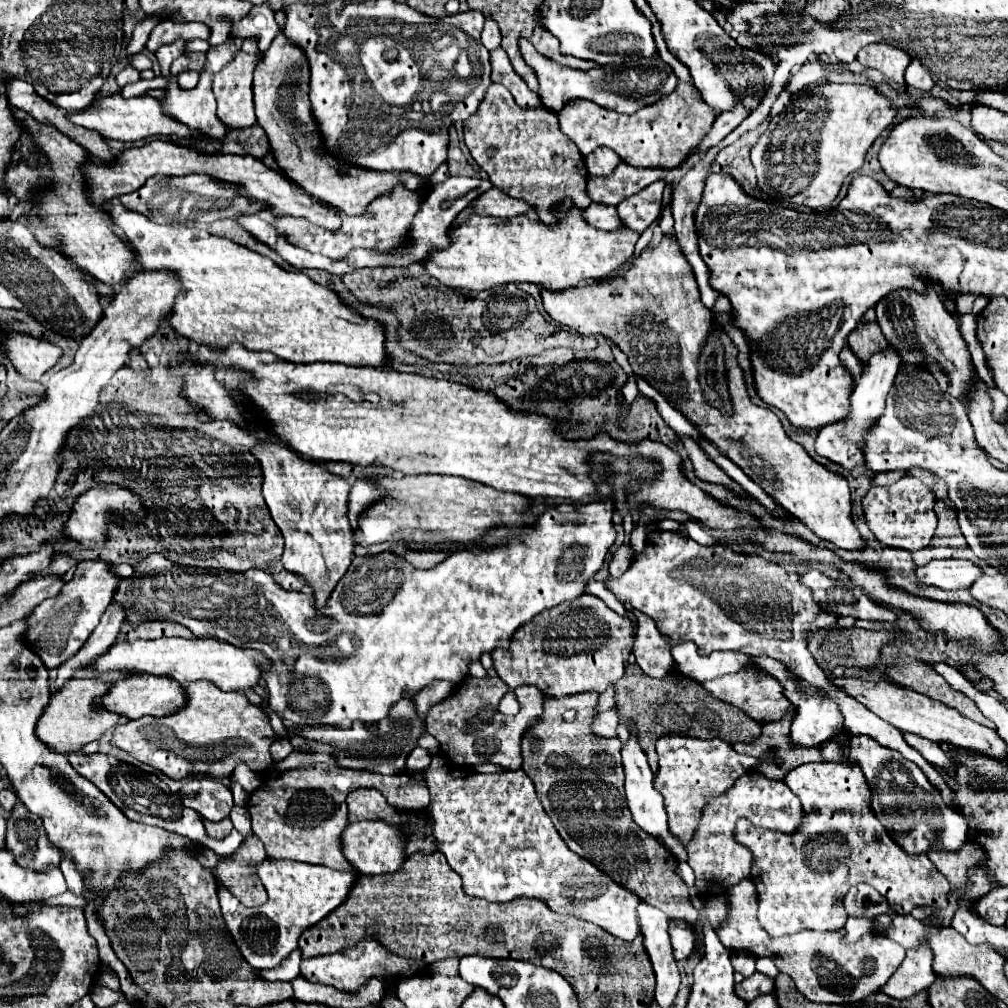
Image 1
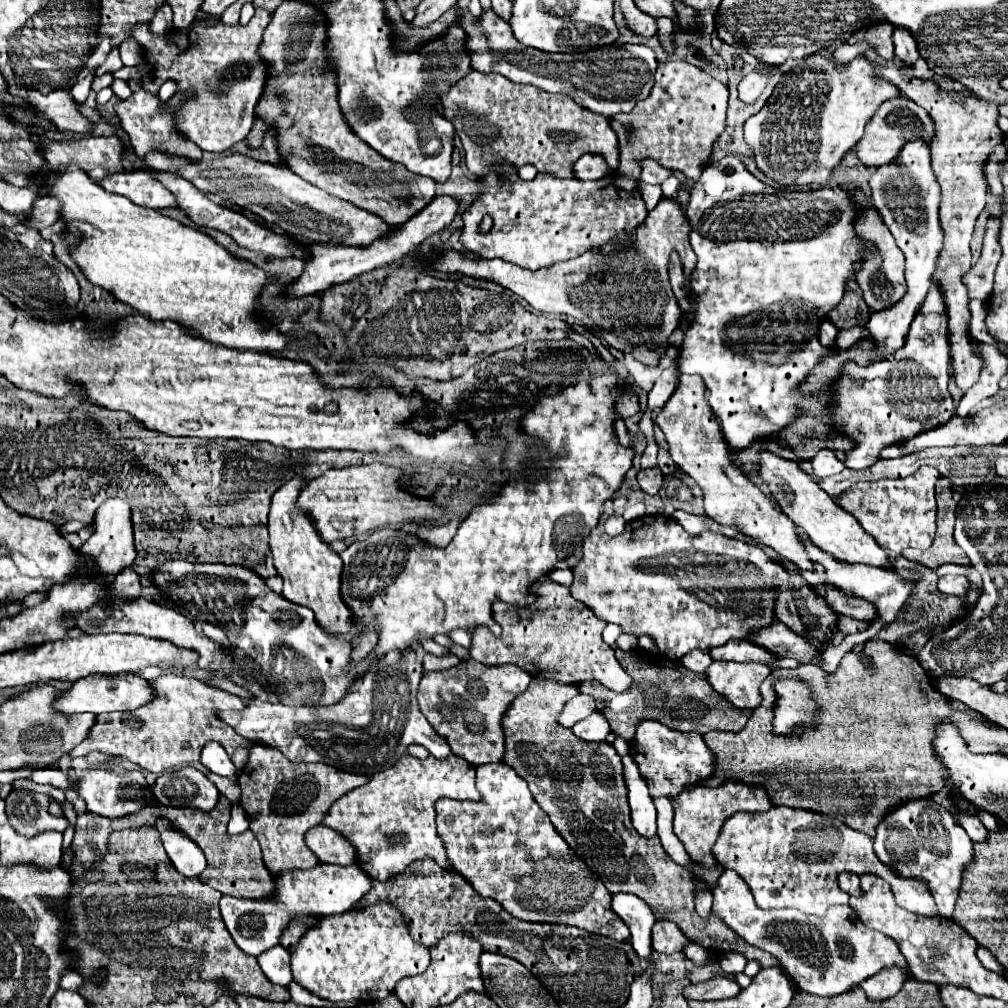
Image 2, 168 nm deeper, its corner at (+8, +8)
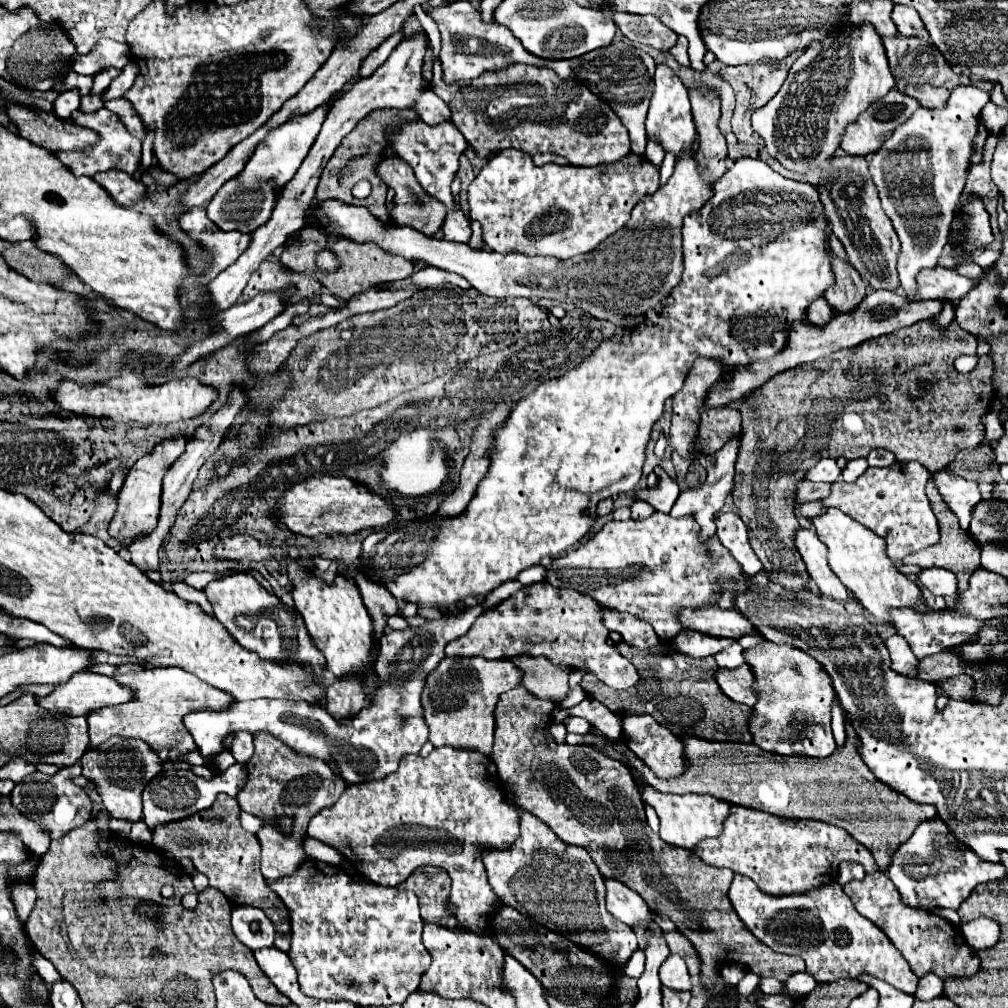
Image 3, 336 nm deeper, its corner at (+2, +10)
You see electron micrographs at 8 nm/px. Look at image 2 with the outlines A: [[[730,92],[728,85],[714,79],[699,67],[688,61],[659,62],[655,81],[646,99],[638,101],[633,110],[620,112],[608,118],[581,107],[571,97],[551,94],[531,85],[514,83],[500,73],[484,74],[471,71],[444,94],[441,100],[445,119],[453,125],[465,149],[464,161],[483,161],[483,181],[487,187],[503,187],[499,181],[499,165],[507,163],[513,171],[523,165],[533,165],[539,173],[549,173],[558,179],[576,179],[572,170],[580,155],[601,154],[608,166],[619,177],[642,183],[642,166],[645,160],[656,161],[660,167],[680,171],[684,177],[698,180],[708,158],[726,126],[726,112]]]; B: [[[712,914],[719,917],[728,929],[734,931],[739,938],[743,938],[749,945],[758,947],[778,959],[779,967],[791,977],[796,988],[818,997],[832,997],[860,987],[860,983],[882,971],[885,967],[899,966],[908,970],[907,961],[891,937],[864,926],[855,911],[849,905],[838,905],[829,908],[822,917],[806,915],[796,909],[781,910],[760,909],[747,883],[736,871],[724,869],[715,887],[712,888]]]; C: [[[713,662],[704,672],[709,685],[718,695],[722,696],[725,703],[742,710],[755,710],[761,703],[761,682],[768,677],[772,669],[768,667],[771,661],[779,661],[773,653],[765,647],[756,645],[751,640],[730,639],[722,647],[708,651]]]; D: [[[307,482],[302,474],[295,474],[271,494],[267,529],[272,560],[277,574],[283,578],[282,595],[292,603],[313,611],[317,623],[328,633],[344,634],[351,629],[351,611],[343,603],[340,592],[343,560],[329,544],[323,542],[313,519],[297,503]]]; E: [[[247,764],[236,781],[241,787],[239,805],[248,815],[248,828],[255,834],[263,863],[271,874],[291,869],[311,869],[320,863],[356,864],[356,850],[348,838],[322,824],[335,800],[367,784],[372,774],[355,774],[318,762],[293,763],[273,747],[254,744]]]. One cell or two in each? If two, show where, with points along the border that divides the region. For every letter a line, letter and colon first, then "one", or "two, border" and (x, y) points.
A: two, border (610, 118), (608, 124), (618, 144), (618, 164), (616, 170)
B: one
C: two, border (713, 660), (754, 661), (766, 665)
D: one
E: two, border (321, 824), (313, 826), (304, 835), (306, 845), (320, 862)

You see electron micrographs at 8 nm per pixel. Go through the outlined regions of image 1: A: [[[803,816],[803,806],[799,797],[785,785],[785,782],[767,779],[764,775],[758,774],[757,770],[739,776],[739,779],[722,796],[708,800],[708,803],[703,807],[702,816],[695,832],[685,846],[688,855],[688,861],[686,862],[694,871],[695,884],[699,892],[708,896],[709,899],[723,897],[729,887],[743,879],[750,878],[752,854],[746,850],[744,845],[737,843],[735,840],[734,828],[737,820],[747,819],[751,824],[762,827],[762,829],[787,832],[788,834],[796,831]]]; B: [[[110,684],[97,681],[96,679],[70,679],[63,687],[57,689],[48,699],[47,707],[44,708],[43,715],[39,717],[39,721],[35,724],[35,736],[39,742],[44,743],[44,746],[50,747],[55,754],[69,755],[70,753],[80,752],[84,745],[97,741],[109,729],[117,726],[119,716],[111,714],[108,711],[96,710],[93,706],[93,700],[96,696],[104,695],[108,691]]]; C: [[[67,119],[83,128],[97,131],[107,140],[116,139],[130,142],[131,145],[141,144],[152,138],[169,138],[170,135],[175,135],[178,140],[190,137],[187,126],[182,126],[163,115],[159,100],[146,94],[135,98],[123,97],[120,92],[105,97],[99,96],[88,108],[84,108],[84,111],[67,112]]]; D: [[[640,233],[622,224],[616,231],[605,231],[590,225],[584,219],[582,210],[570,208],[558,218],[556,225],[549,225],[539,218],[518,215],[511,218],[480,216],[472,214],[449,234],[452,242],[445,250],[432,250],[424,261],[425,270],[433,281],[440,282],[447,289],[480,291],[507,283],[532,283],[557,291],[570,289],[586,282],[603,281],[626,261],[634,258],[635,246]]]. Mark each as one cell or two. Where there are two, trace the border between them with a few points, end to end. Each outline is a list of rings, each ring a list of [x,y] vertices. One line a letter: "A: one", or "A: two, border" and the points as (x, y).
A: one
B: one
C: one
D: one

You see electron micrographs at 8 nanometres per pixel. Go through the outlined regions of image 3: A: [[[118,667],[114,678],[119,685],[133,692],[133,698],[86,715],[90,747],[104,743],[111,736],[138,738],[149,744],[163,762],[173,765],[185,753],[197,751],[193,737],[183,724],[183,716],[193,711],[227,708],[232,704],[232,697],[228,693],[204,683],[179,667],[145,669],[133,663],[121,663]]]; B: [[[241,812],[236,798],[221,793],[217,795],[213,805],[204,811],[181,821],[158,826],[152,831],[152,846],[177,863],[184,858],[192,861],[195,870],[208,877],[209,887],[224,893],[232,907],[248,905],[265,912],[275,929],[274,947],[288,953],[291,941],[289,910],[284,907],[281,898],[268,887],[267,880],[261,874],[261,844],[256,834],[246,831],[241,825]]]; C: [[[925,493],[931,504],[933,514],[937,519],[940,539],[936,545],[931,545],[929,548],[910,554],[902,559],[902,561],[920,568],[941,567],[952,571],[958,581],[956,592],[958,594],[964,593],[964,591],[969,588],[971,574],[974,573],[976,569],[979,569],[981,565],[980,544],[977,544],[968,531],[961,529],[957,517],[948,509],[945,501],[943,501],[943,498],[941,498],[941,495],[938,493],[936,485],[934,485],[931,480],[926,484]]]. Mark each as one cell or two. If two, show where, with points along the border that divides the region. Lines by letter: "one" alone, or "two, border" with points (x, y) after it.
A: one
B: one
C: one

